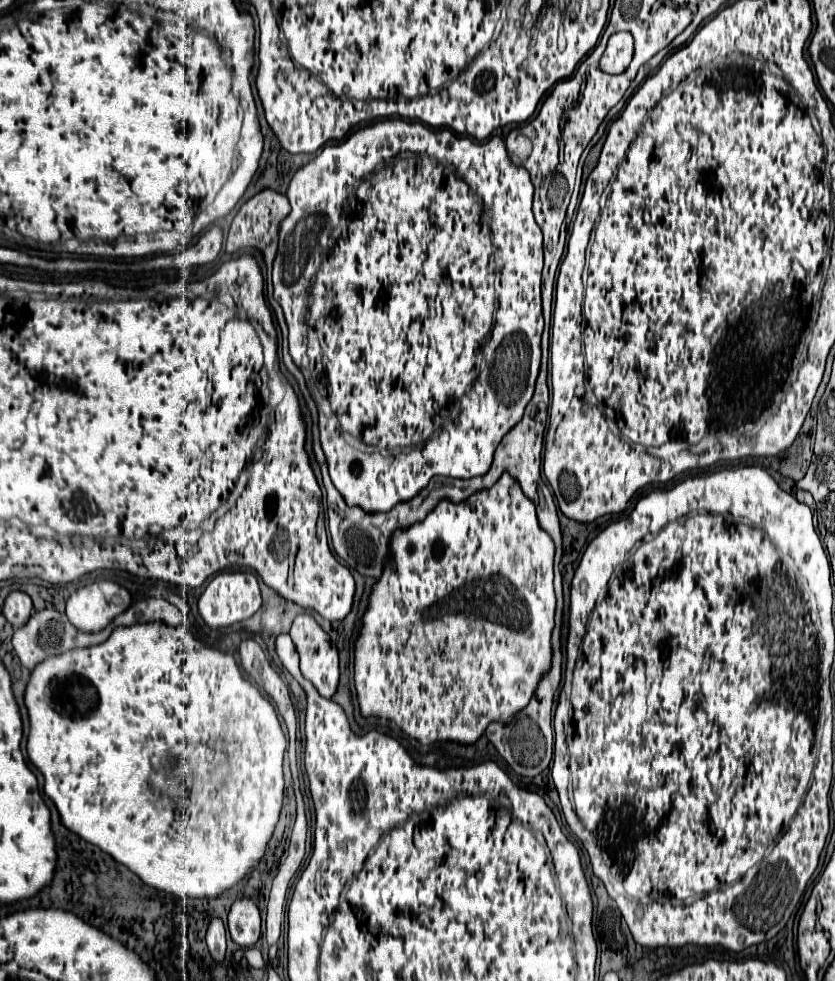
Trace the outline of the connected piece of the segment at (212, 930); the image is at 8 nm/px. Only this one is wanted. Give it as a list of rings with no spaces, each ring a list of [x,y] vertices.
[[[212,919],[208,933],[206,933],[206,943],[208,943],[212,959],[216,963],[222,963],[224,955],[226,955],[226,929],[220,919]]]

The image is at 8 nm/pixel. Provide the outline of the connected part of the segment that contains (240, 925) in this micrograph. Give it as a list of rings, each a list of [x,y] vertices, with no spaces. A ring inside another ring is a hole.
[[[238,899],[228,913],[228,931],[236,945],[254,947],[260,939],[260,911],[254,901]]]

